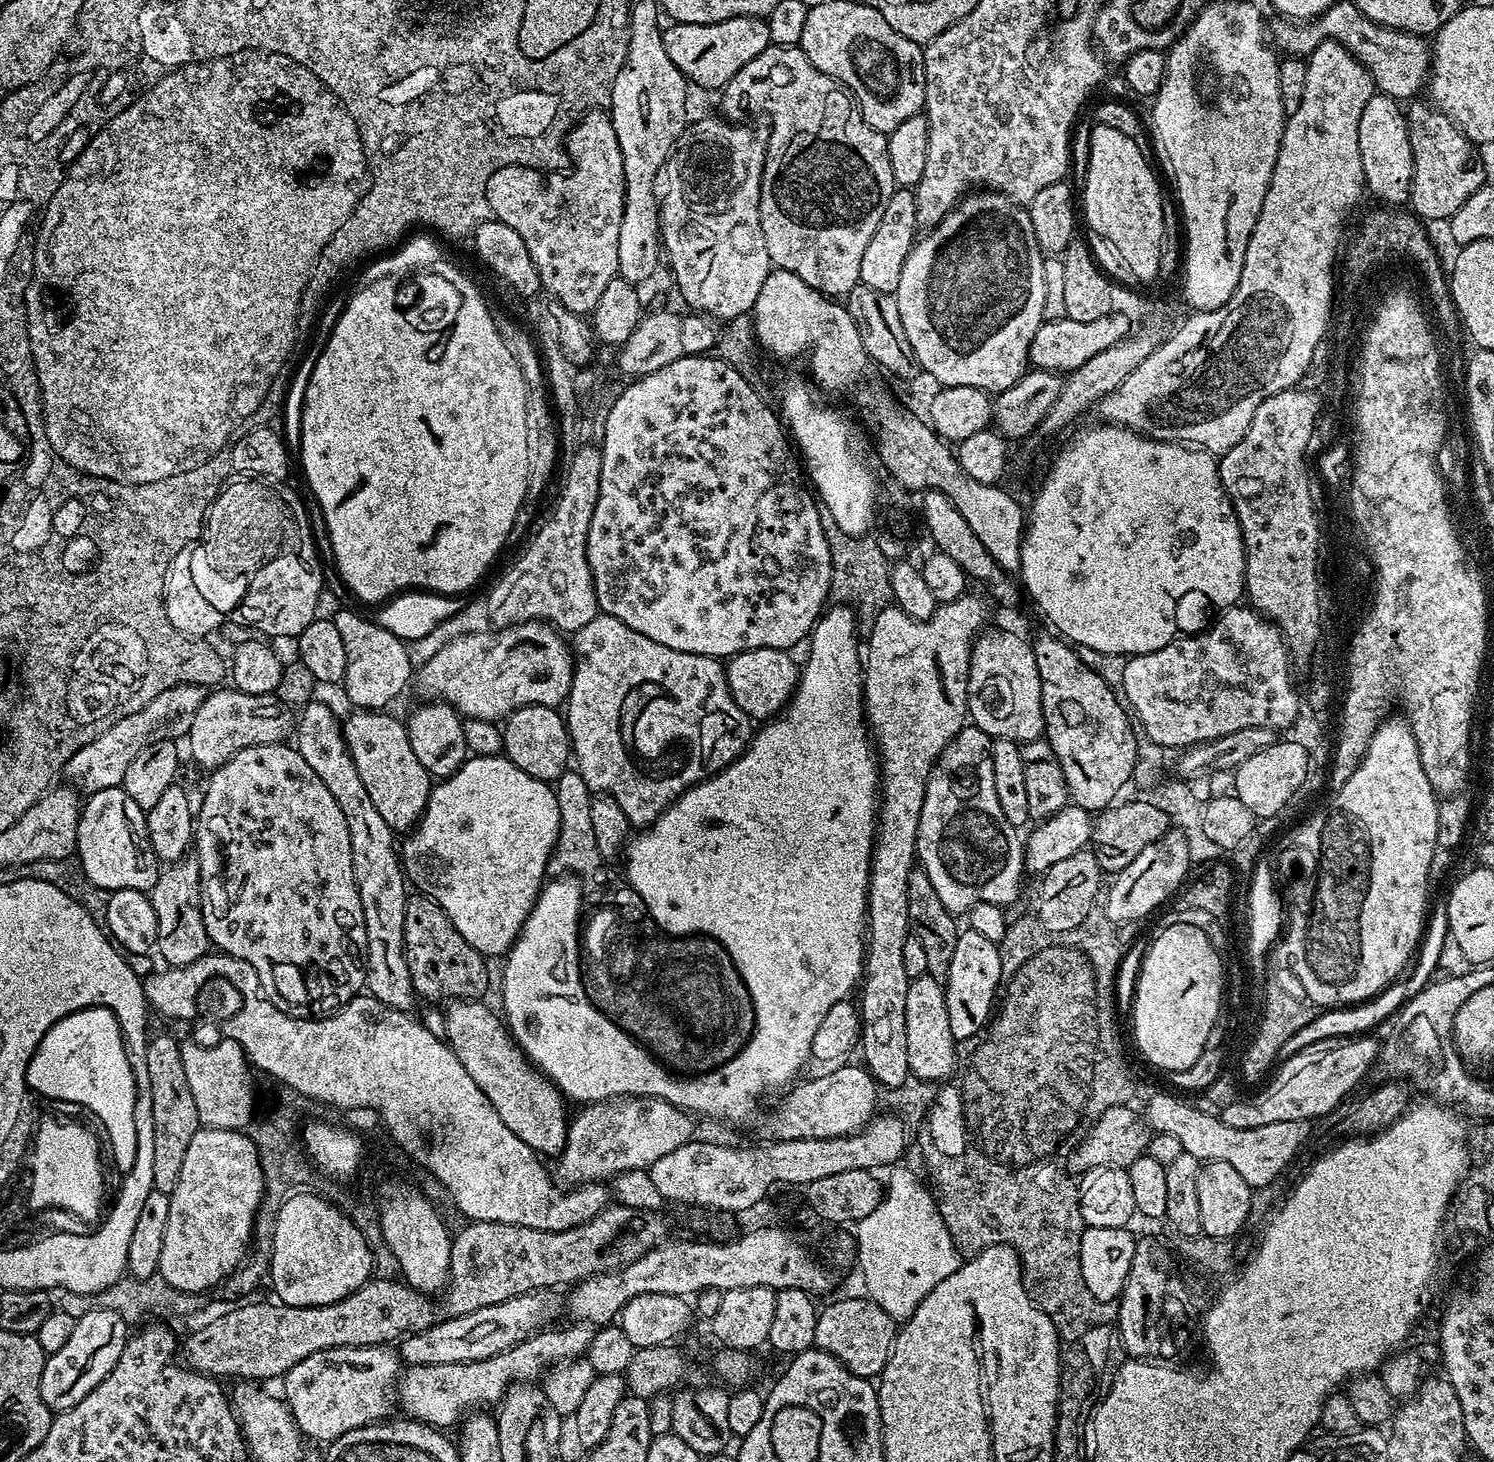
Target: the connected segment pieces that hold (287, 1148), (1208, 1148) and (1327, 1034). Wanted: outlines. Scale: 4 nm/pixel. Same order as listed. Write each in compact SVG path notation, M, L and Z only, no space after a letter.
M281 1085L278 1088L276 1094L276 1104L272 1108L272 1112L266 1115L264 1118L262 1116L255 1117L251 1123L247 1126L247 1133L249 1138L254 1142L256 1153L259 1155L260 1169L263 1172L264 1180L264 1196L260 1201L258 1208L256 1209L255 1226L253 1228L253 1243L252 1249L249 1251L247 1260L245 1263L241 1264L239 1268L228 1276L221 1287L222 1294L228 1304L238 1304L248 1296L254 1293L263 1282L269 1277L272 1256L274 1255L274 1244L275 1244L275 1232L278 1227L279 1212L283 1206L283 1202L289 1197L293 1188L299 1187L308 1176L308 1168L310 1169L310 1164L307 1155L303 1152L299 1137L298 1137L298 1124L296 1128L296 1122L292 1118L292 1115L296 1113L302 1114L306 1110L313 1108L313 1101L306 1098L298 1090L294 1090L293 1087L286 1087Z
M1168 1092L1154 1093L1149 1098L1148 1105L1142 1108L1149 1129L1162 1134L1175 1134L1178 1142L1182 1142L1182 1150L1186 1154L1194 1154L1194 1158L1201 1162L1213 1160L1234 1166L1234 1170L1238 1170L1238 1174L1242 1174L1244 1181L1254 1190L1274 1183L1291 1166L1292 1159L1308 1140L1309 1121L1274 1122L1271 1126L1254 1126L1254 1130L1234 1130L1234 1126L1226 1126L1219 1115L1211 1111L1203 1112L1202 1109L1179 1100L1184 1099L1179 1095Z
M1440 900L1440 903L1433 905L1429 913L1425 931L1423 933L1421 943L1418 948L1418 953L1414 962L1416 964L1412 974L1406 979L1401 979L1390 984L1377 997L1350 1007L1332 1006L1327 1010L1321 1011L1310 1022L1306 1022L1306 1026L1302 1026L1302 1030L1298 1030L1298 1034L1294 1034L1285 1044L1278 1050L1278 1061L1283 1062L1294 1058L1294 1054L1298 1054L1303 1048L1308 1048L1311 1044L1316 1044L1320 1040L1329 1040L1335 1036L1352 1036L1361 1035L1372 1030L1378 1022L1384 1018L1388 1019L1400 1008L1403 1004L1425 988L1428 983L1431 983L1435 977L1435 970L1442 958L1445 946L1448 946L1450 938L1448 906L1445 901Z

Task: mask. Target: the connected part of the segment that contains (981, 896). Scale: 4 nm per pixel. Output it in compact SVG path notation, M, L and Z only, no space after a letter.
M965 726L959 736L955 736L946 746L946 750L936 760L936 766L932 769L932 776L926 786L926 798L922 802L922 818L918 822L918 838L916 839L916 854L919 867L934 885L934 892L942 901L942 906L950 910L952 915L960 918L972 911L974 906L982 902L990 902L1001 906L1009 906L1020 896L1020 878L1026 874L1024 866L1024 840L1021 833L1009 822L1006 814L1002 814L1002 802L998 802L998 790L994 790L994 762L992 761L993 737L987 736L981 728Z

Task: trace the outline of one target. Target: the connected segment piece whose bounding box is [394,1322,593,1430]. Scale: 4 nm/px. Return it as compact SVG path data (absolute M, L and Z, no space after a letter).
M583 1322L569 1325L569 1328L556 1328L553 1332L541 1330L494 1358L465 1364L413 1364L405 1367L394 1388L398 1404L408 1411L405 1413L411 1419L448 1430L452 1423L455 1425L461 1419L462 1414L488 1406L484 1404L499 1405L513 1384L539 1381L542 1376L540 1368L547 1369L583 1357L592 1341L593 1329Z

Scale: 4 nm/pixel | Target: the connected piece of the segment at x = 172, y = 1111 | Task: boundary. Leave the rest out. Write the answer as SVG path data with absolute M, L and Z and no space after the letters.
M169 1034L153 1035L146 1050L146 1067L150 1074L150 1094L154 1098L154 1182L153 1189L169 1194L178 1186L178 1174L182 1174L182 1162L190 1138L202 1127L190 1085L186 1082L186 1070L182 1067L181 1041Z

